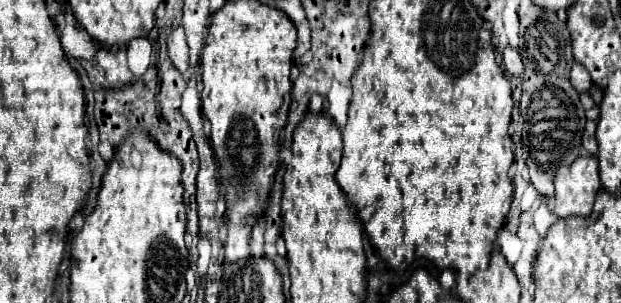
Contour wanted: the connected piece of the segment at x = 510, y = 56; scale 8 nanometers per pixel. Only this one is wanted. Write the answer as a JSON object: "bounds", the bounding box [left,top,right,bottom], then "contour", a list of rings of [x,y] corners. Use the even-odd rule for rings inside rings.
{"bounds":[504,47,524,79],"contour":[[[506,47],[506,51],[504,51],[504,69],[508,71],[508,75],[512,75],[516,79],[522,77],[524,65],[522,65],[522,59],[520,59],[518,51],[512,49],[512,47]]]}

